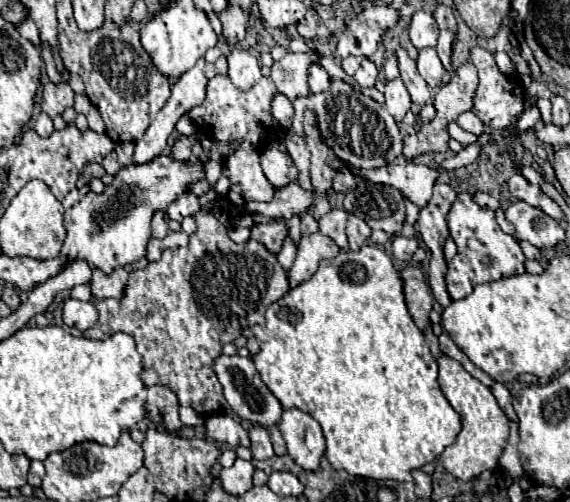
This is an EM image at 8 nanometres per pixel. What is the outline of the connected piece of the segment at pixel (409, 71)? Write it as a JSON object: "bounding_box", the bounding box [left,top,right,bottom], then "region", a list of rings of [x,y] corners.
{"bounding_box":[396,47,432,105],"region":[[[402,47],[396,49],[396,57],[400,61],[400,77],[404,79],[404,85],[406,85],[408,93],[410,93],[410,97],[412,97],[412,103],[424,105],[432,95],[428,91],[426,81],[420,77],[420,73],[416,69],[416,61],[412,61]]]}

